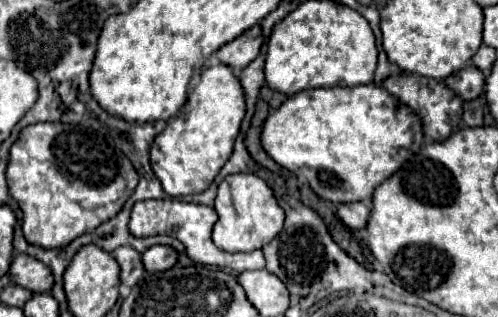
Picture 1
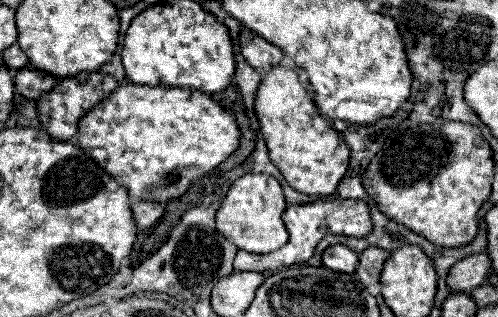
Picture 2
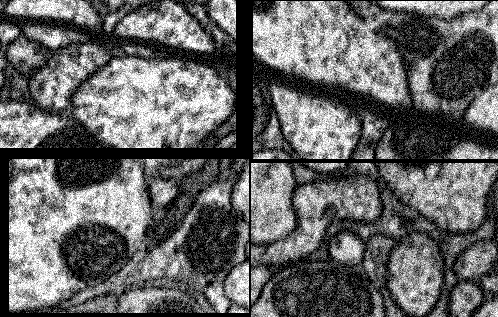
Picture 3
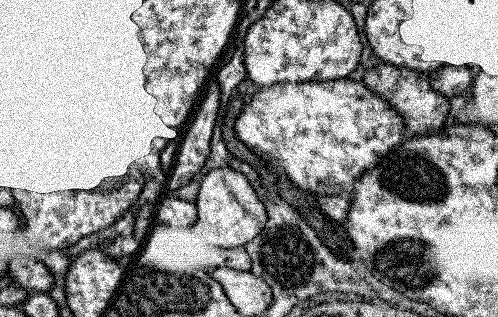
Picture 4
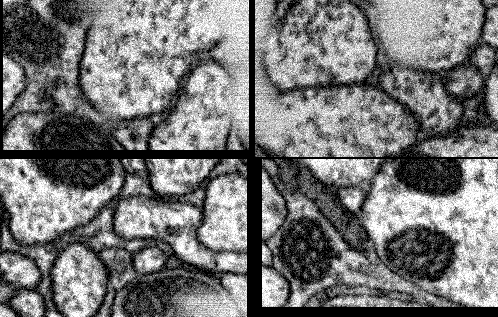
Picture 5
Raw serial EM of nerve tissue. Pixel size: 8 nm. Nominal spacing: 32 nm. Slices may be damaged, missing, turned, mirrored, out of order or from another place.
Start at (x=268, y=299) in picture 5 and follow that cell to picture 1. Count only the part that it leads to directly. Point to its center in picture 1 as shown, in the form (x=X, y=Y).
(x=267, y=293)

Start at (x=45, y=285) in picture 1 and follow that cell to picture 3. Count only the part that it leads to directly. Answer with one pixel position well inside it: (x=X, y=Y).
(x=481, y=258)

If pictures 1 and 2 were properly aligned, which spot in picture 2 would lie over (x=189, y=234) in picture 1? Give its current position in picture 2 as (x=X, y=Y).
(x=308, y=234)

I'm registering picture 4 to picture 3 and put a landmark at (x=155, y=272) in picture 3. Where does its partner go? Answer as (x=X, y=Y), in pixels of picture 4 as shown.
(x=348, y=285)

